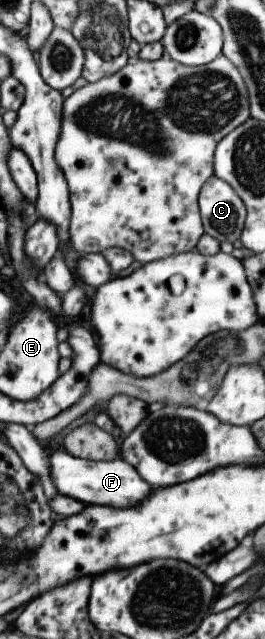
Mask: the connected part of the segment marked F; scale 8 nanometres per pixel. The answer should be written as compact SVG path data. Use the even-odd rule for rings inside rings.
M61 450L51 452L47 458L50 479L57 493L64 497L74 497L76 501L80 499L87 505L96 503L96 505L108 505L114 509L126 509L144 501L144 497L150 495L150 485L144 479L140 479L136 470L122 458L117 457L108 461L85 460Z

